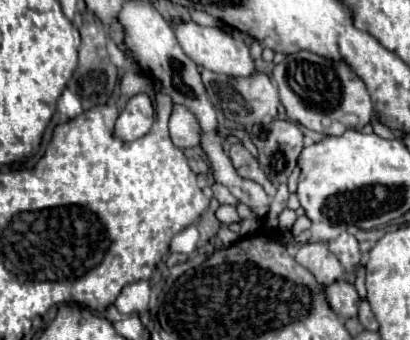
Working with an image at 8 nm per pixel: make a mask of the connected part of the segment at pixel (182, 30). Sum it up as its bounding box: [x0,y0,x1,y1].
[174,21,254,77]

